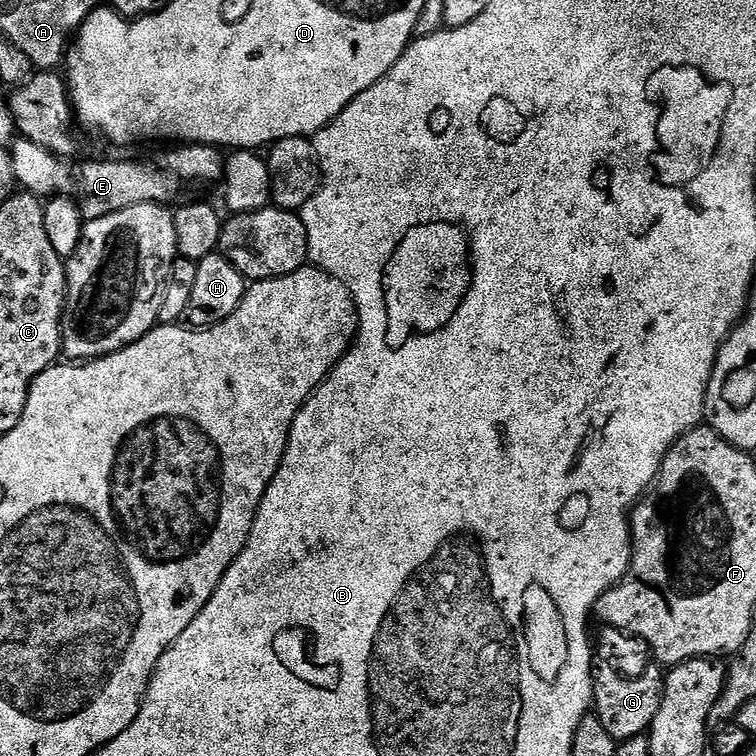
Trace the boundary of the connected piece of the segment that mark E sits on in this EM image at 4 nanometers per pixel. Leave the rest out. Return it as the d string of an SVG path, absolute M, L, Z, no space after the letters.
M23 138L13 139L10 145L12 169L16 175L16 183L23 191L33 192L41 198L55 198L61 194L75 200L80 208L80 215L85 221L103 218L114 214L118 210L126 210L135 204L162 204L171 205L172 199L179 194L182 188L181 181L163 167L155 168L152 164L139 164L136 160L84 160L71 168L69 161L63 156L55 156L53 152Z

